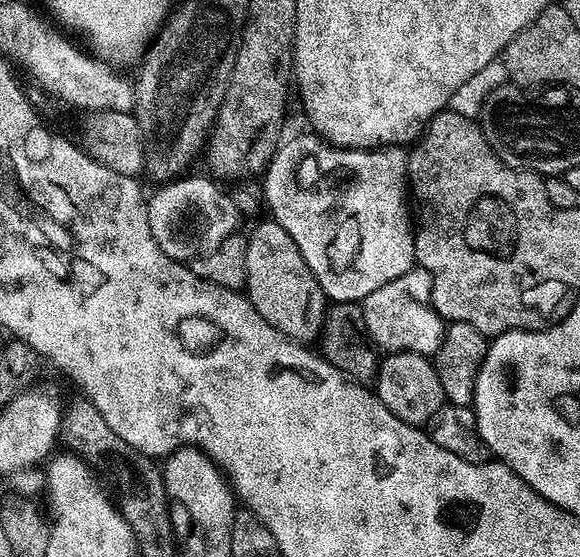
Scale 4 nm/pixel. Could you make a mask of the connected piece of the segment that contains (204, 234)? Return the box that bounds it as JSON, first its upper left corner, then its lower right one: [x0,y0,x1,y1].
[146,176,239,262]

